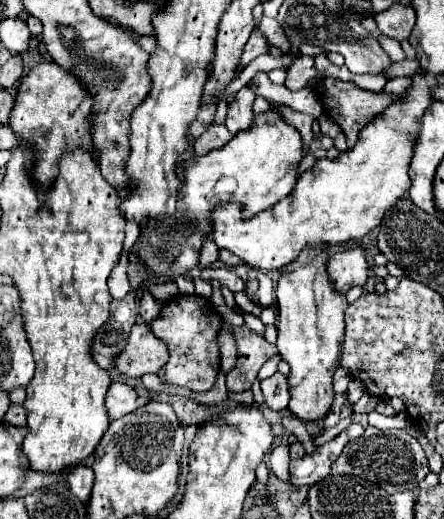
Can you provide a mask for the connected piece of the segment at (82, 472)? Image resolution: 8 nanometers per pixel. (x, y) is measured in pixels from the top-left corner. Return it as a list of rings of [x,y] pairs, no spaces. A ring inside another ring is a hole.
[[[79,465],[75,467],[69,477],[69,489],[71,493],[81,501],[81,503],[87,503],[89,501],[89,495],[91,495],[91,487],[93,487],[93,471],[91,467],[87,465]]]

